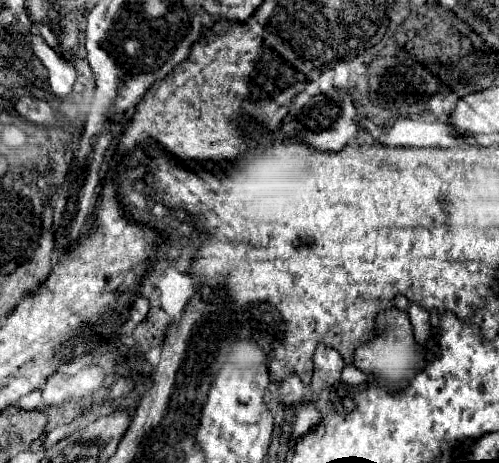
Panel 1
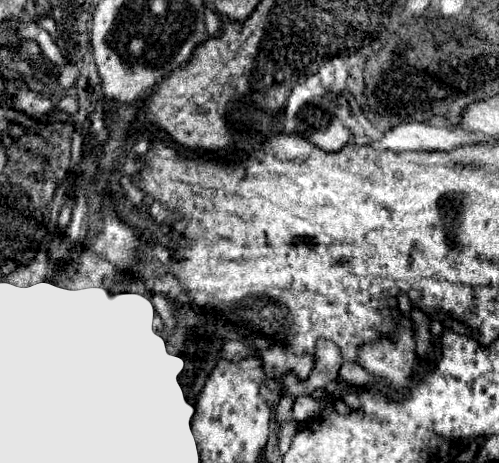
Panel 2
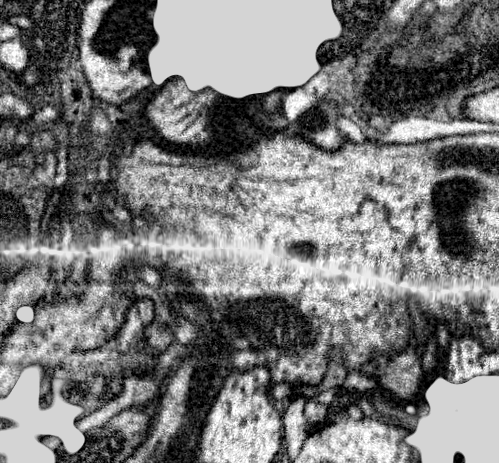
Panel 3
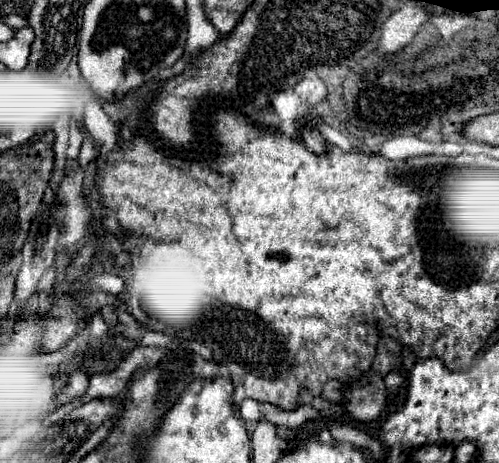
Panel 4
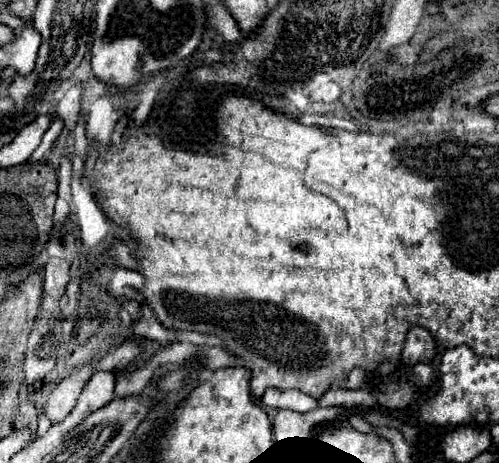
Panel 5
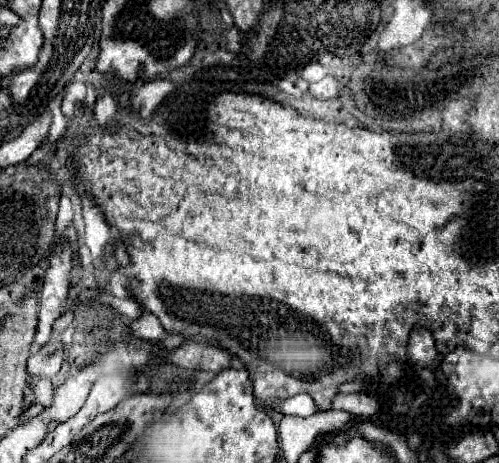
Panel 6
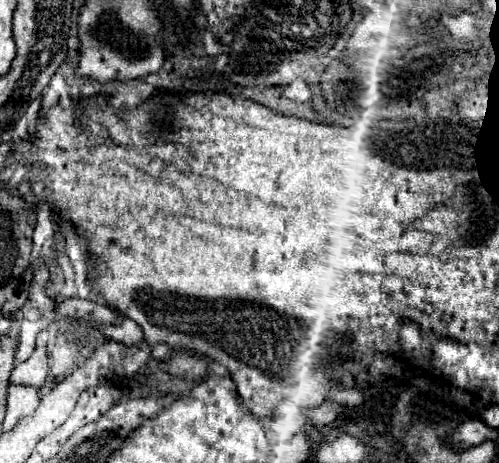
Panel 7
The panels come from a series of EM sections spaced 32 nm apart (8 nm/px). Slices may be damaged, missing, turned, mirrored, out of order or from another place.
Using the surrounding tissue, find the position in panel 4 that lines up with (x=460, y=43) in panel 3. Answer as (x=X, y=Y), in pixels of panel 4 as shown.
(x=456, y=68)

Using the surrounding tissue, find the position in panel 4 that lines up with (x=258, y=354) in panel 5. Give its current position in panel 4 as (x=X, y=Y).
(x=236, y=364)

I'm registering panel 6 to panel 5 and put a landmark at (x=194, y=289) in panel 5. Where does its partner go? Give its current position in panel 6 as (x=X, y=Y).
(x=196, y=285)

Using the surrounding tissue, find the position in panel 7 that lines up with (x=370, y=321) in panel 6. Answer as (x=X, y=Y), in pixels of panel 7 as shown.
(x=355, y=311)

